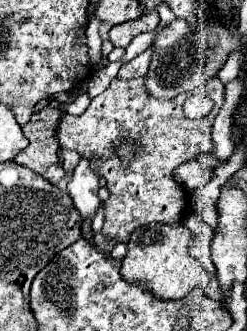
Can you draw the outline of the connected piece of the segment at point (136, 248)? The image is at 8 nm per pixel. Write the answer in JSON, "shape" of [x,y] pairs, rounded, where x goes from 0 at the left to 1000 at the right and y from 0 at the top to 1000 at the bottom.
{"shape":[[[599,677],[559,689],[518,731],[518,767],[494,785],[494,840],[575,858],[640,906],[729,906],[777,870],[834,870],[850,834],[818,798],[769,767],[777,707],[737,677]]]}

